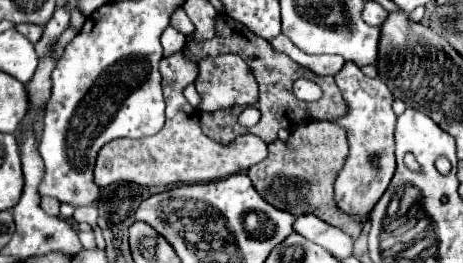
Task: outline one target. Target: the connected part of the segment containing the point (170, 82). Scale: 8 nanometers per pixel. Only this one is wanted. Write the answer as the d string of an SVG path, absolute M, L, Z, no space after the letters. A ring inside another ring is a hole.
M183 51L163 58L159 67L163 77L163 95L167 103L167 121L163 131L153 137L143 137L139 141L119 139L103 145L95 161L95 185L107 187L115 181L165 187L177 183L207 183L247 171L251 165L267 157L267 143L255 135L237 135L235 141L223 145L201 133L199 113L187 103L183 95L183 89L197 78L198 65L185 59ZM171 62L175 62L175 65L170 65Z

